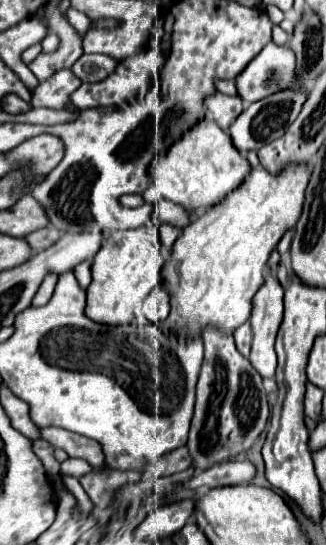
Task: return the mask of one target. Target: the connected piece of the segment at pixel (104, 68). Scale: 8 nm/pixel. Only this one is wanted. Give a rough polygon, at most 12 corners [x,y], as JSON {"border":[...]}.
{"border":[[82,55],[72,71],[80,81],[102,81],[116,59]]}

